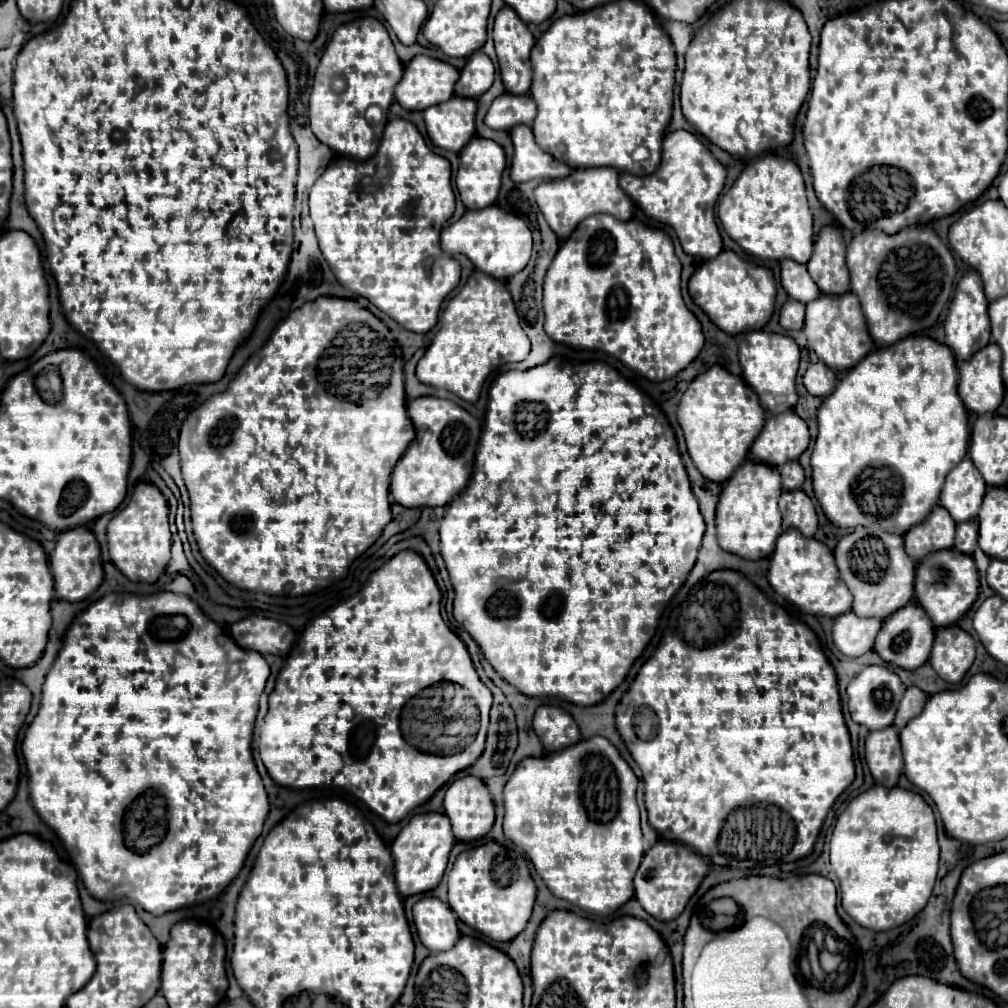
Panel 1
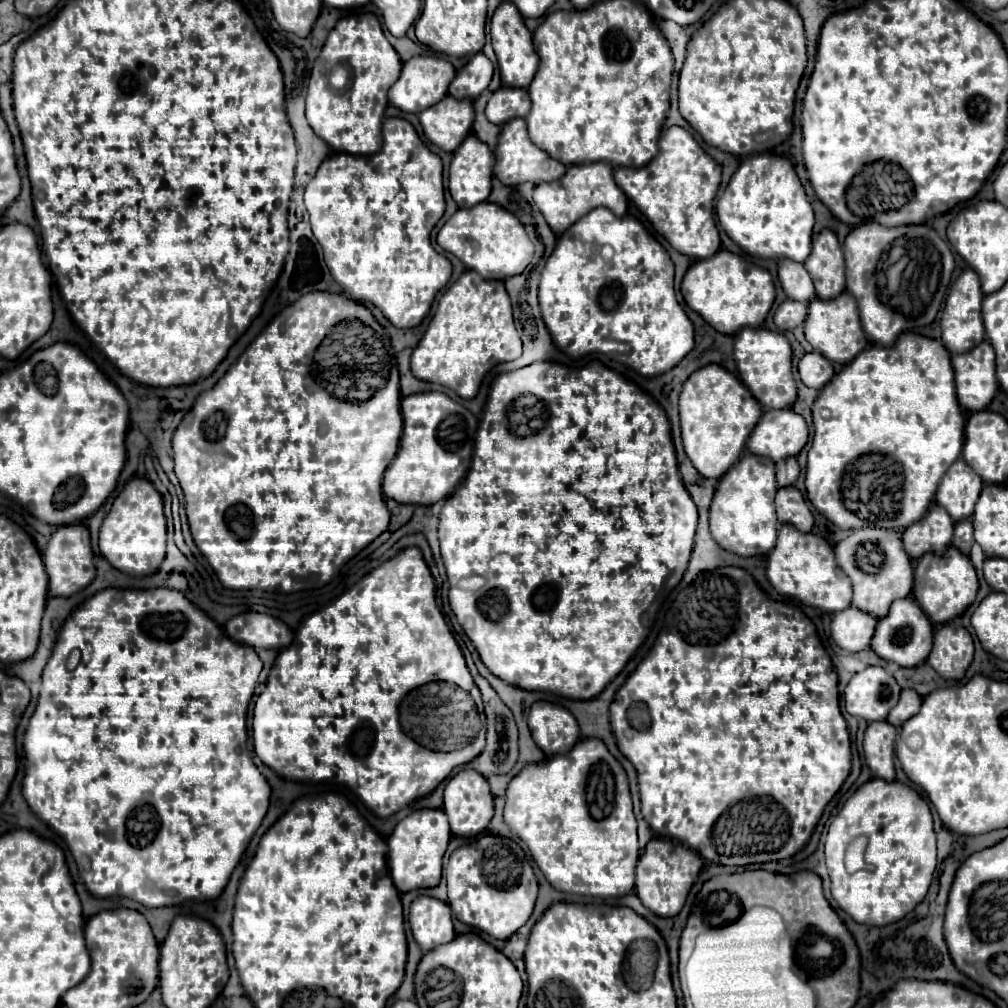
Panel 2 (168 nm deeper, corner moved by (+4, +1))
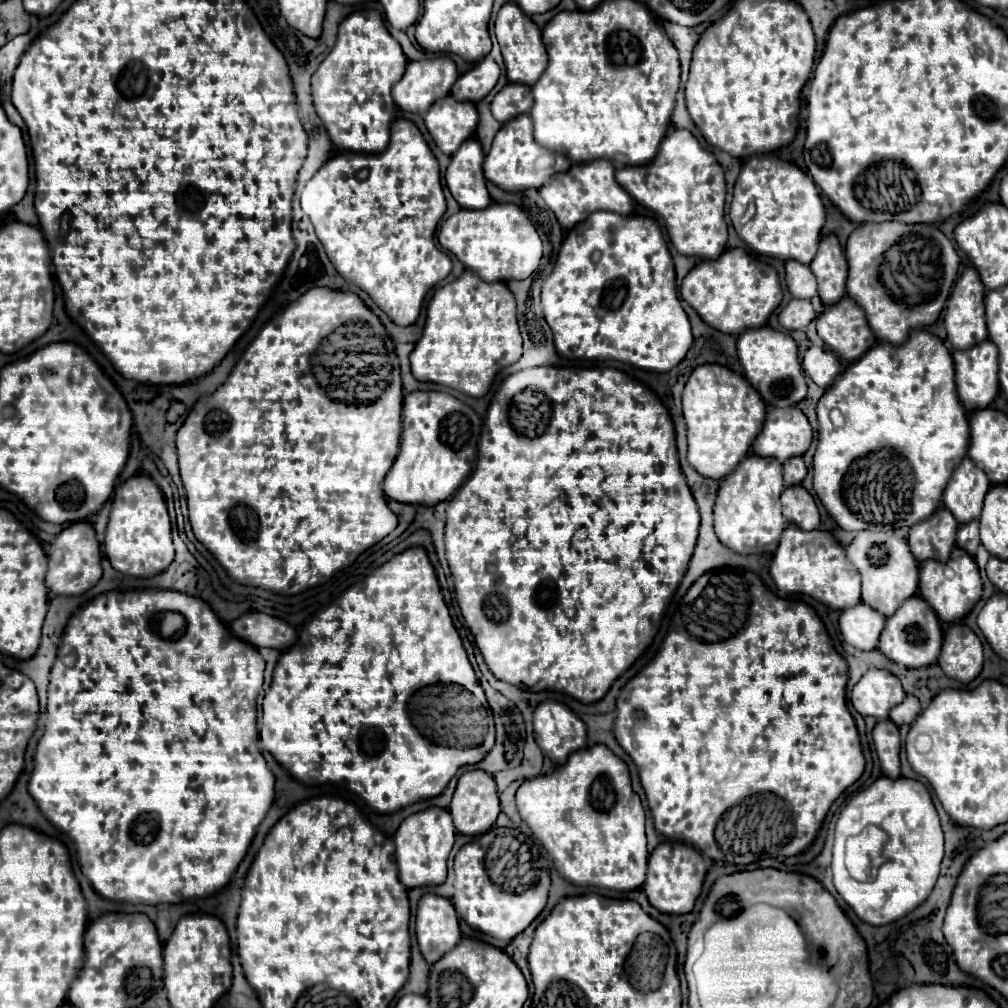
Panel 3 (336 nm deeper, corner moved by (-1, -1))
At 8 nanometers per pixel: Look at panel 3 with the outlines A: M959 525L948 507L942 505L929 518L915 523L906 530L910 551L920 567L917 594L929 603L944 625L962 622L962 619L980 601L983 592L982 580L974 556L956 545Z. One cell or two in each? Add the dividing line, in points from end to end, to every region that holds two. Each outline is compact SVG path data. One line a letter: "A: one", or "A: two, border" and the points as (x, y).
A: two, border (955, 544), (947, 560), (941, 562), (936, 559), (925, 559), (919, 564)

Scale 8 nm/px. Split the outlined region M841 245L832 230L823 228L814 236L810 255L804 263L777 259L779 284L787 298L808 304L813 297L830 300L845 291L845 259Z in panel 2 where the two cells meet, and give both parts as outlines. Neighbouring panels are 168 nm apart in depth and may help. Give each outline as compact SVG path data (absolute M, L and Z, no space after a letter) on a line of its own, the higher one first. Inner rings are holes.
M823 228L814 236L810 255L803 263L820 300L834 299L845 291L845 259L841 245L832 230Z
M789 258L777 259L778 278L788 299L809 303L816 297L815 286L803 263Z

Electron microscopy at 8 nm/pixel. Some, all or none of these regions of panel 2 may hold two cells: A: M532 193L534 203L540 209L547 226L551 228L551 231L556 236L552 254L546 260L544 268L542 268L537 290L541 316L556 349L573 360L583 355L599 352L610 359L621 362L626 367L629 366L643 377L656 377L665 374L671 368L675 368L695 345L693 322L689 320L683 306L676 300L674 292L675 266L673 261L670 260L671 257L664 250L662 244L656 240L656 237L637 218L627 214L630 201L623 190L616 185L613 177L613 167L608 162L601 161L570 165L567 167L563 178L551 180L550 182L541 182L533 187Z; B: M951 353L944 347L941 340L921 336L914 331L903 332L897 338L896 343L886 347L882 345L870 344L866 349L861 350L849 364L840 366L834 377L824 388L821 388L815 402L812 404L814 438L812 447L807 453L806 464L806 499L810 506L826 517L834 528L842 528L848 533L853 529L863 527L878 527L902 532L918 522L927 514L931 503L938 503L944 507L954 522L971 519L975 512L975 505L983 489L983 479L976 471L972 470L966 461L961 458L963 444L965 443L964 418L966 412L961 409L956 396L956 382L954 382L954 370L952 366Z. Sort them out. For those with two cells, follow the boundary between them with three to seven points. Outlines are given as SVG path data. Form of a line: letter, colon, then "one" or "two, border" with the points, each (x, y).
A: two, border (627, 214), (618, 216), (607, 207), (595, 207), (579, 217), (562, 233), (556, 236)
B: two, border (960, 457), (945, 470), (940, 478), (934, 495), (934, 501)

